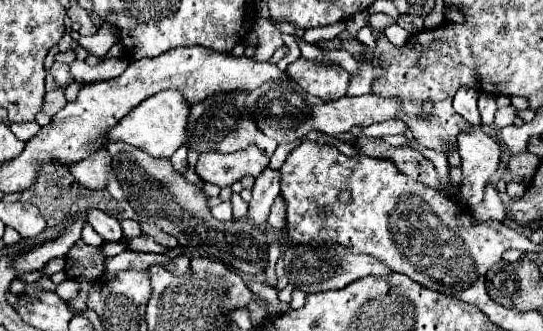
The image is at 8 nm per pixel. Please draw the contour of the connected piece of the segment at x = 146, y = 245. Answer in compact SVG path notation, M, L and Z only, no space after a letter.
M138 236L138 238L126 238L128 240L128 246L130 250L136 250L136 252L158 252L158 254L164 254L168 248L166 246L160 246L154 242L154 238L150 236Z

